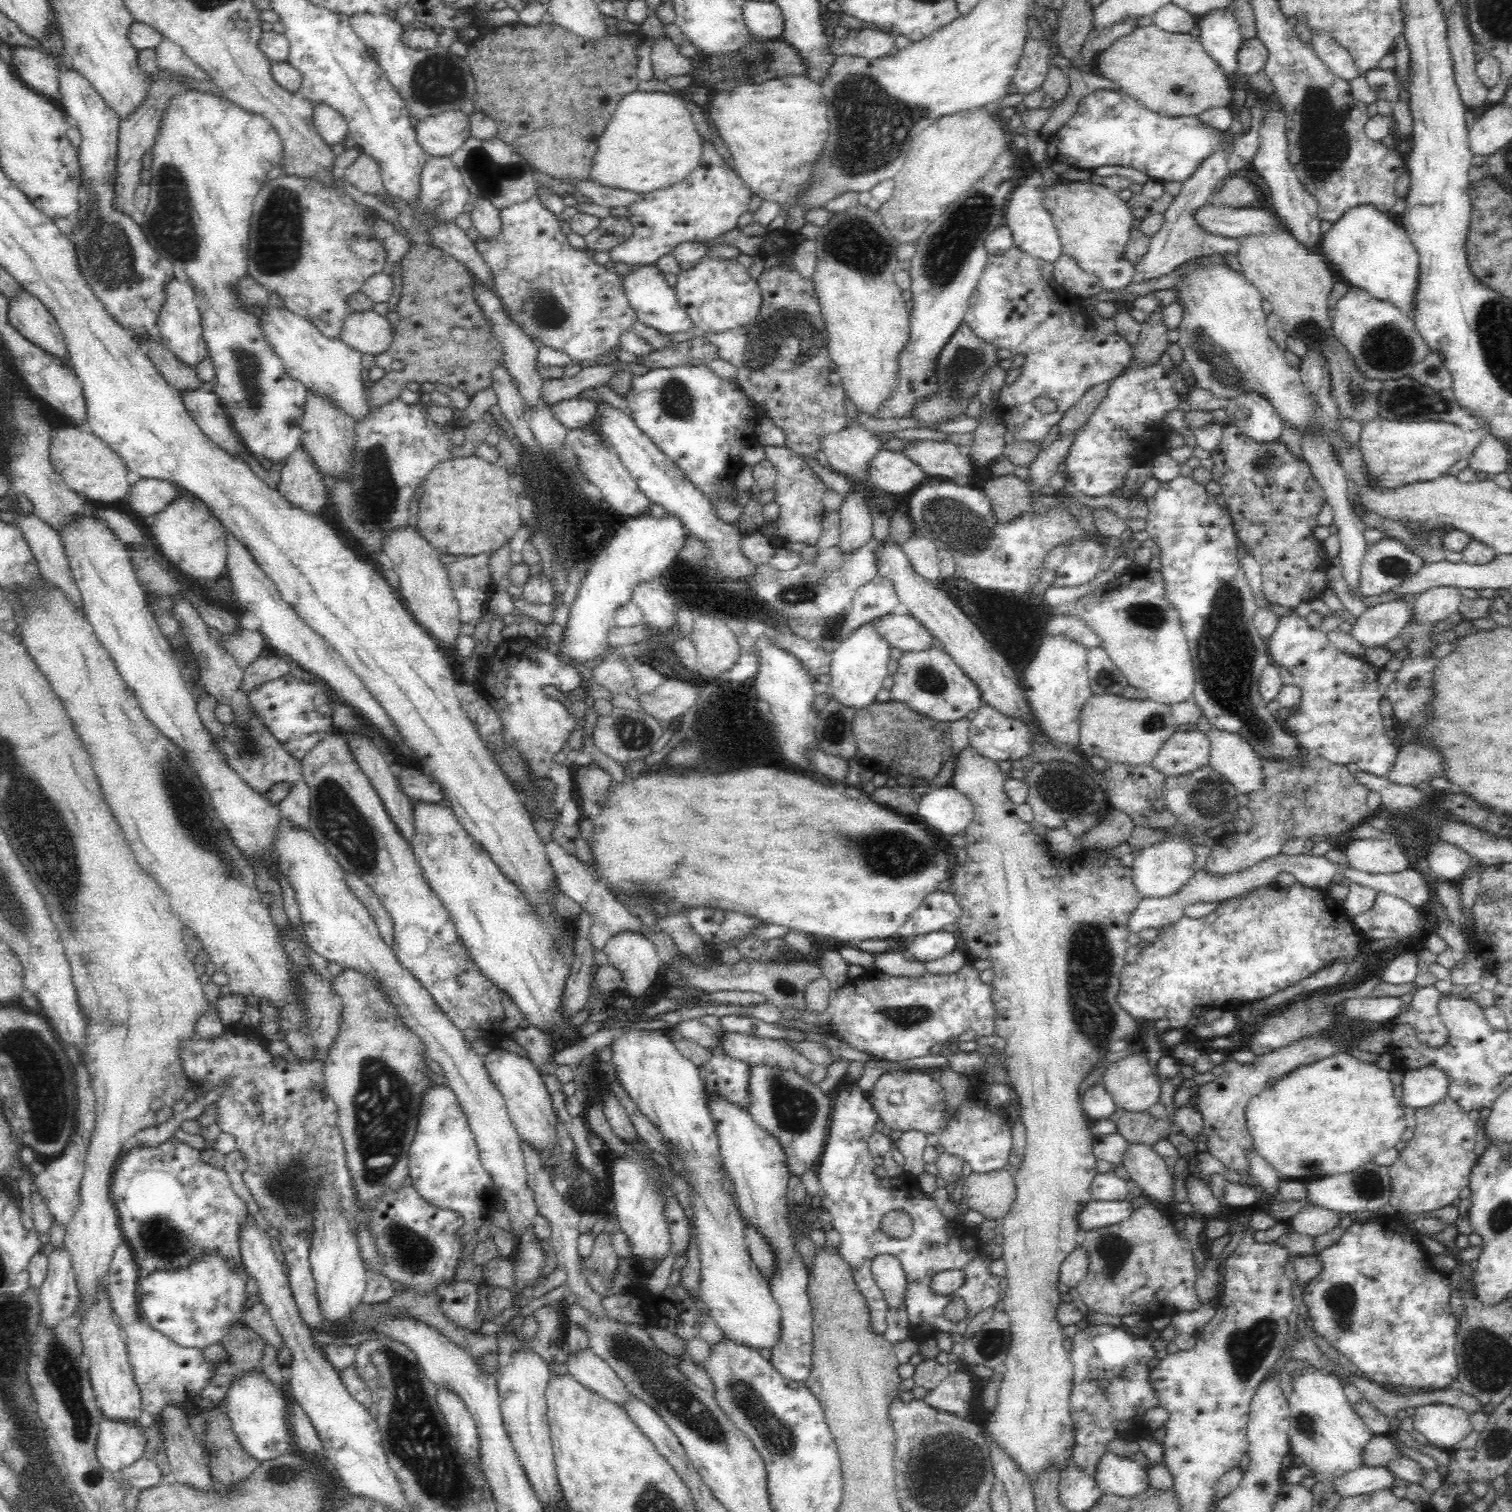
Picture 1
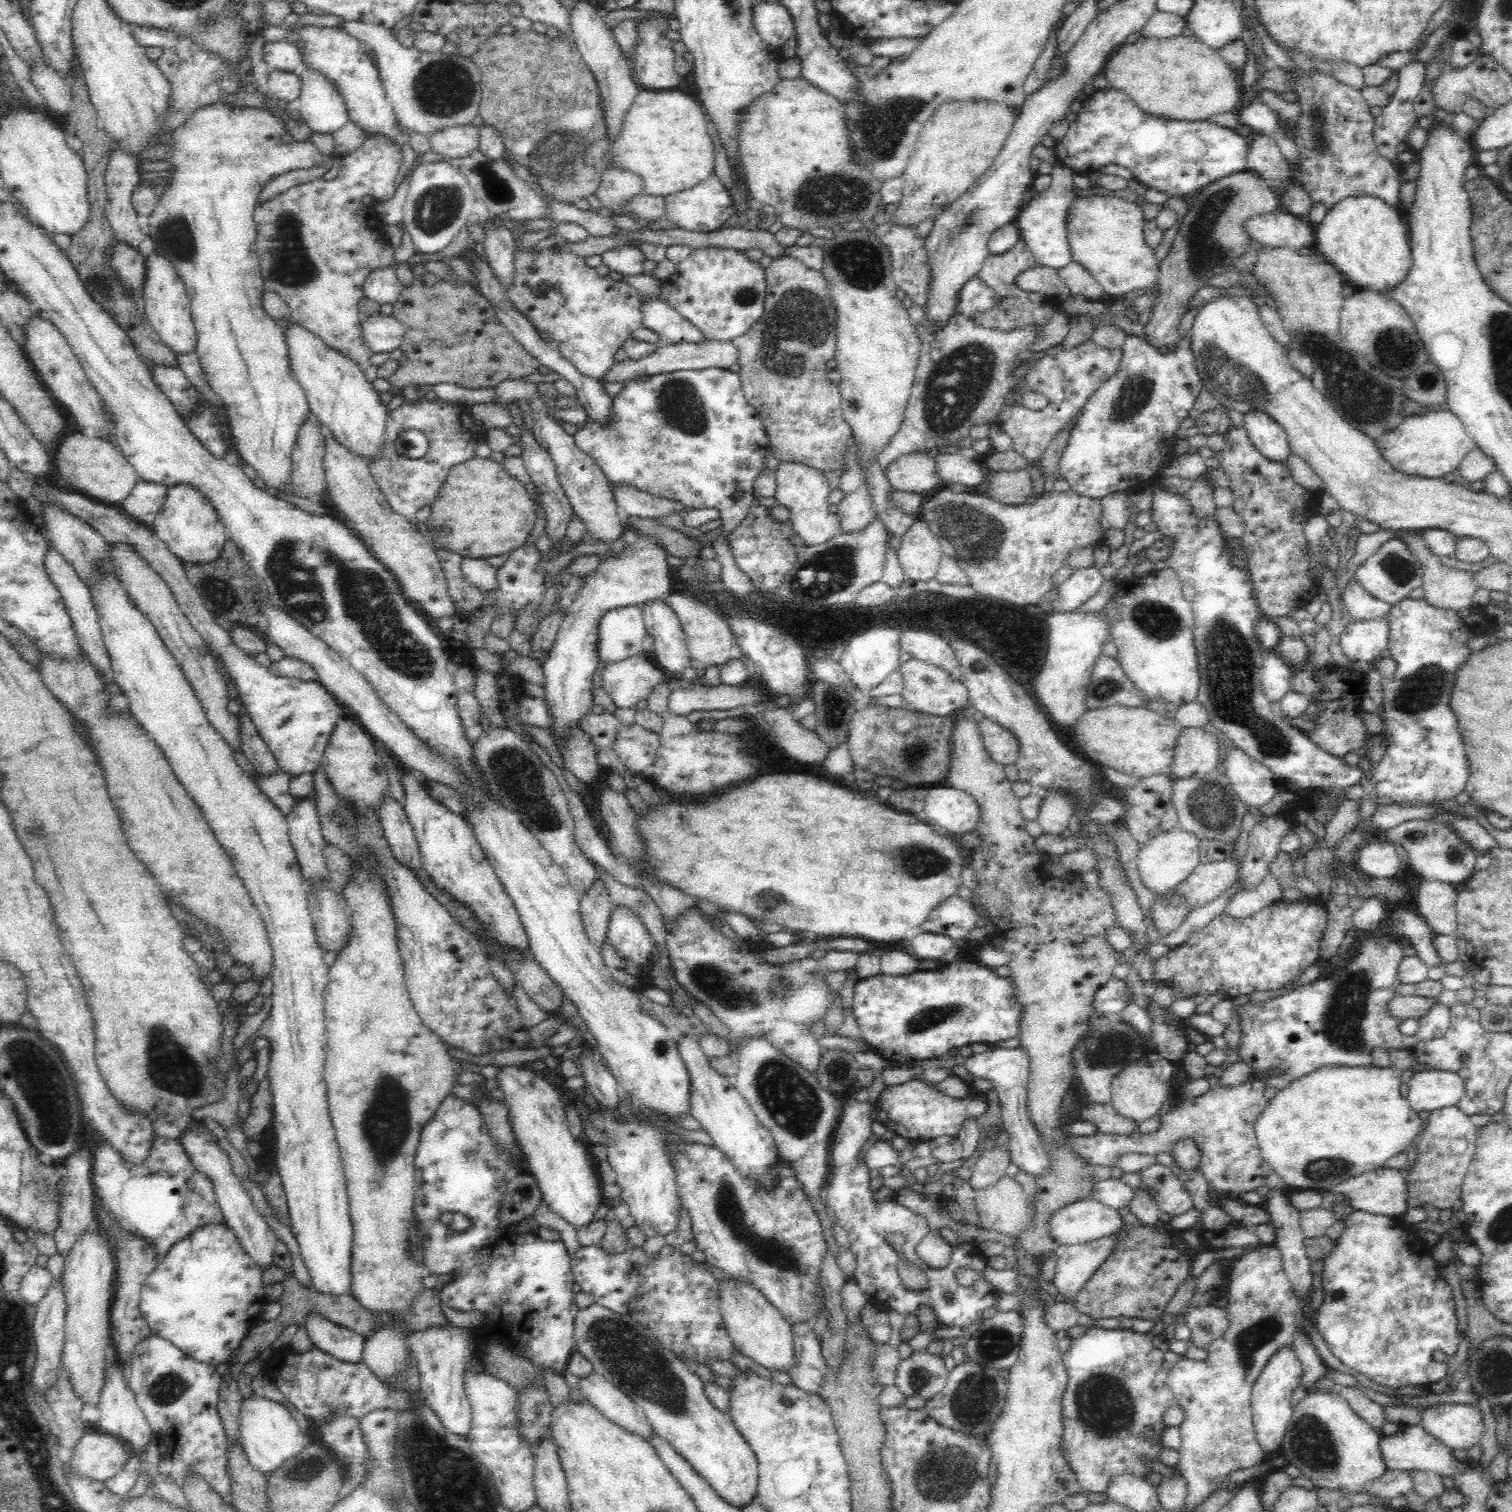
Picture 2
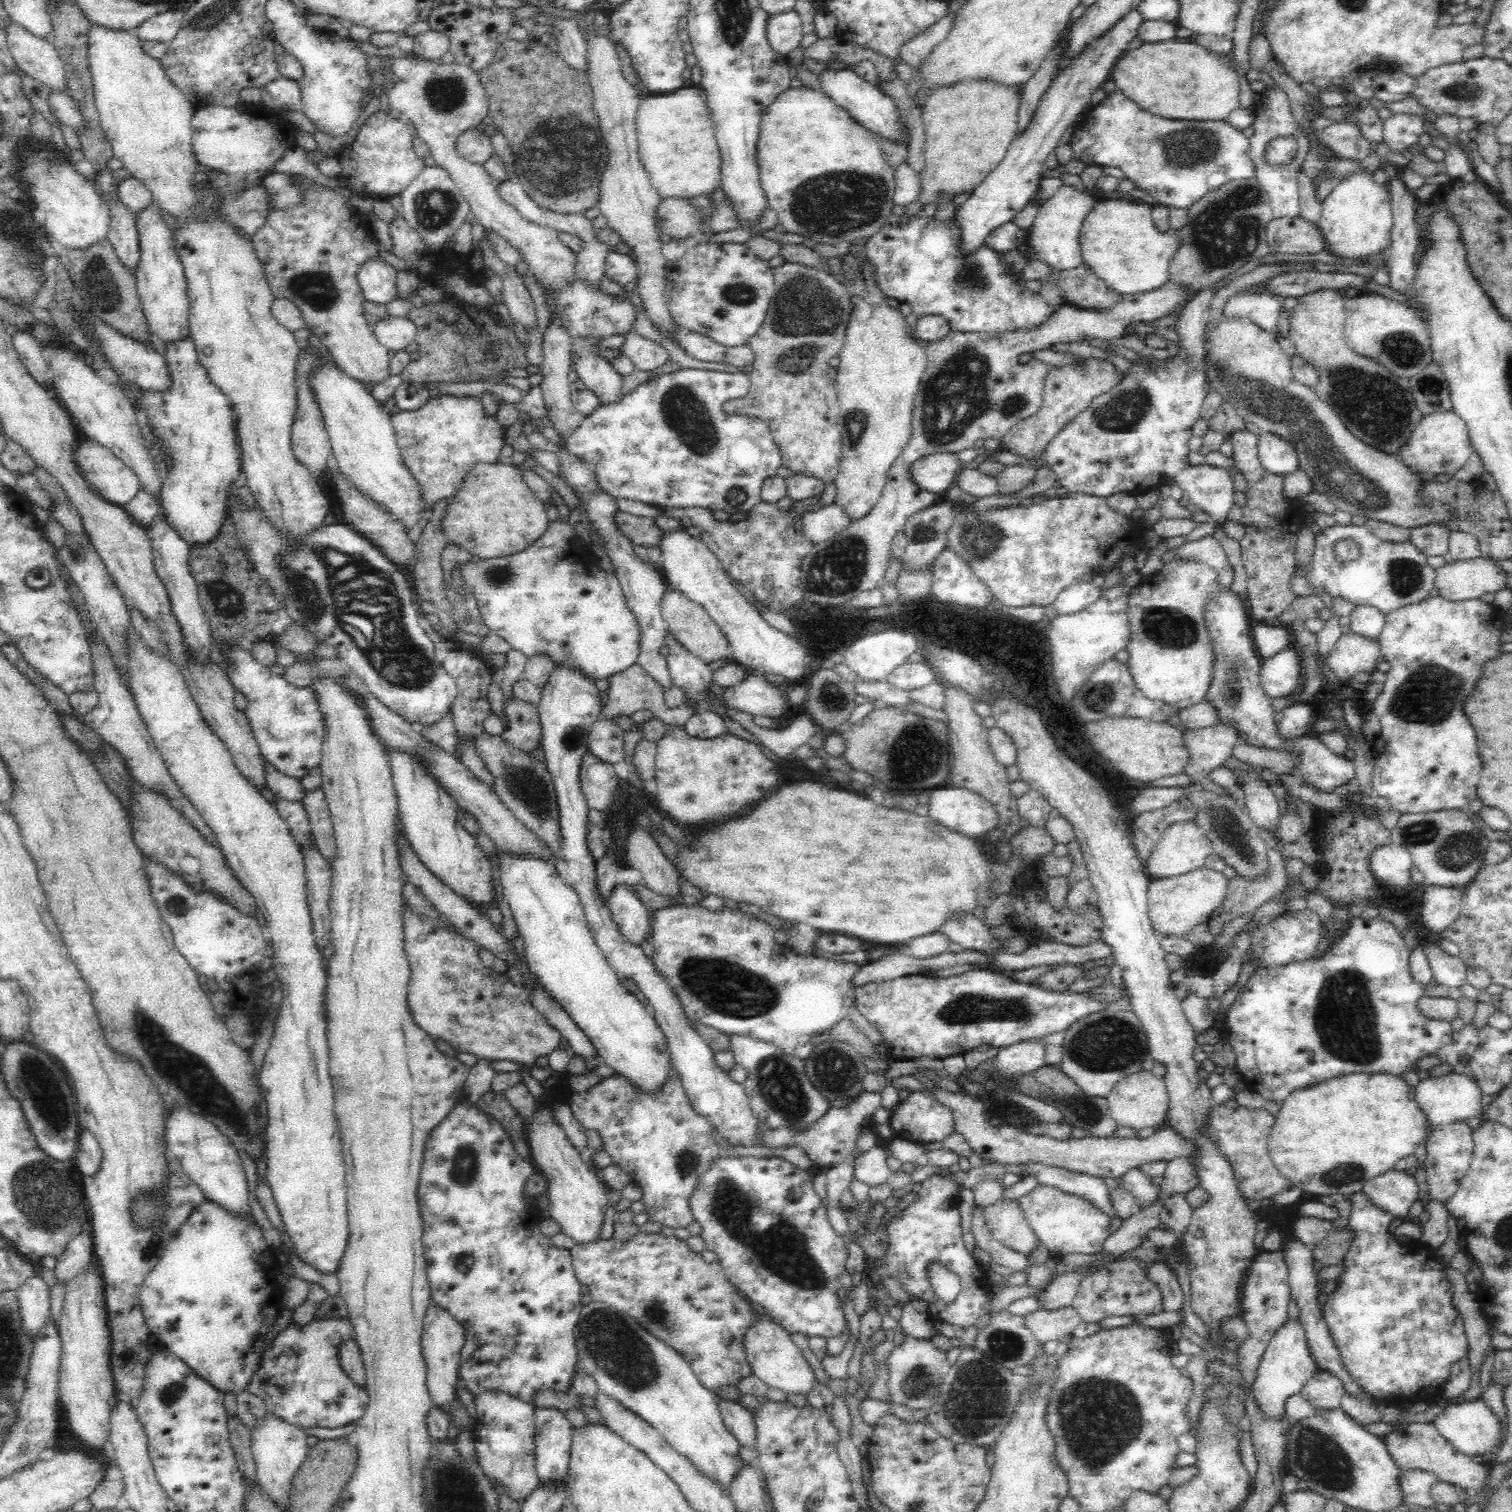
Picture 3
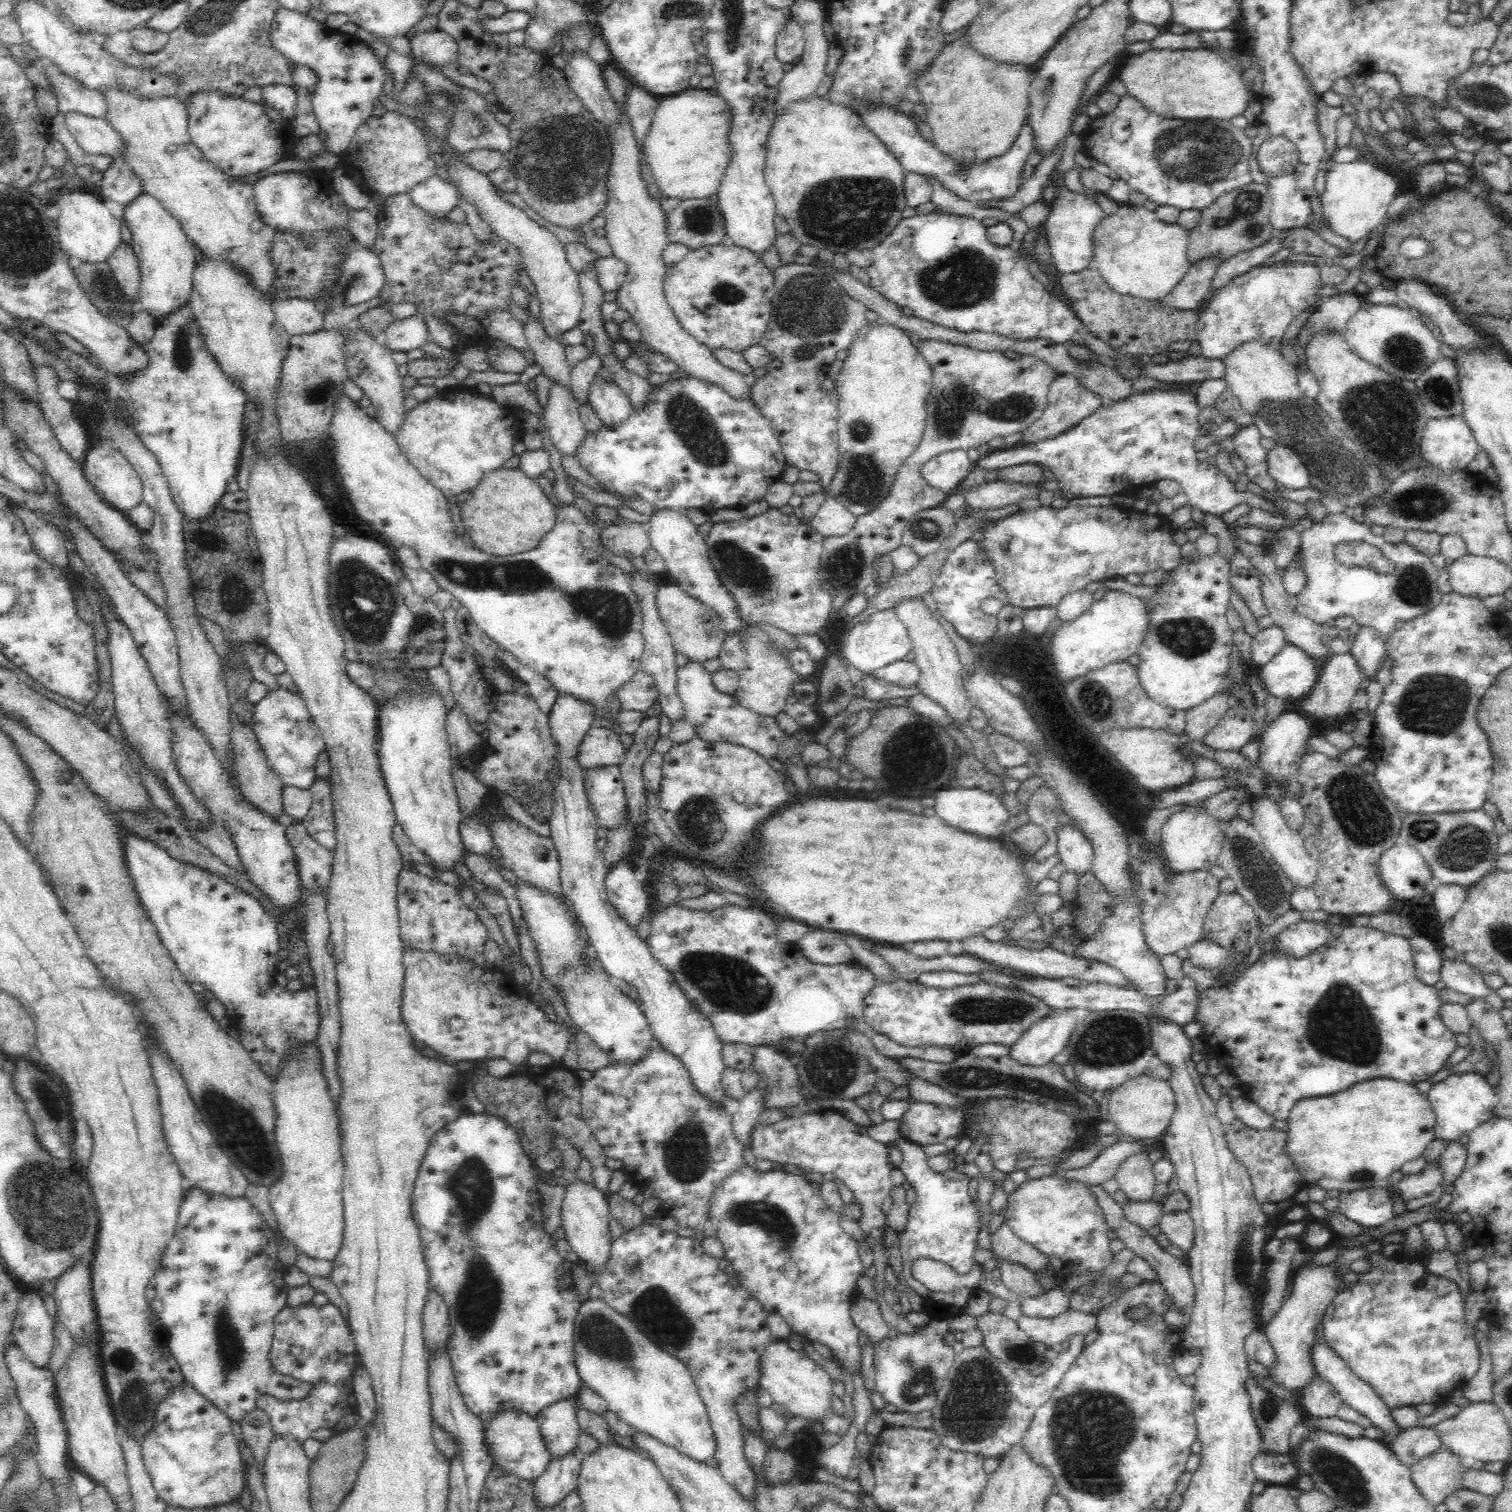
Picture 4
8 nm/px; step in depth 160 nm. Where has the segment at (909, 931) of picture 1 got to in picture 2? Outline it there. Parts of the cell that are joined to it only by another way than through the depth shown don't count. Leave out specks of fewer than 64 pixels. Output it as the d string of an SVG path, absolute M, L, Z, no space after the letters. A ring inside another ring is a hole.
M958 895L940 903L929 914L930 920L922 923L920 931L944 934L952 940L967 940L976 926L976 913L972 905Z

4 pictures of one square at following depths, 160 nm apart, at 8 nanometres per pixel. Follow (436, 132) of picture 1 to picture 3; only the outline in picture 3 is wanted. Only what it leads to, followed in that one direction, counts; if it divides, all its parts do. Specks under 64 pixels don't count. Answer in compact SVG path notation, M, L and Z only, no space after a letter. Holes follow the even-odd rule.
M479 126L462 132L455 145L462 158L477 165L483 165L494 153L491 138L483 134Z

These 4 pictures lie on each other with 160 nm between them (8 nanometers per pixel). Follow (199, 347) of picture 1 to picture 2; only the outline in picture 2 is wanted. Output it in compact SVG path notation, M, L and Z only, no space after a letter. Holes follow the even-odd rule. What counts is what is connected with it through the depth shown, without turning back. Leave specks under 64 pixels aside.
M154 249L152 254L146 257L146 274L144 275L146 275L142 286L144 312L154 332L174 353L195 351L197 335L190 312L190 297L185 289L184 281L173 268L173 264Z

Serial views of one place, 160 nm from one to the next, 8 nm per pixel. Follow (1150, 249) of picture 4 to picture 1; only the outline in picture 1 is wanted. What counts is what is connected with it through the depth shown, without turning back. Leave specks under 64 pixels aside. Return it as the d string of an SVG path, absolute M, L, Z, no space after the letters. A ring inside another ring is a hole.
M1089 180L1058 181L1056 188L1045 189L1043 206L1052 215L1063 253L1074 258L1084 272L1096 275L1106 290L1120 290L1128 286L1130 282L1134 282L1135 263L1124 256L1124 251L1127 248L1127 240L1132 230L1132 221L1136 218L1124 198L1119 198L1118 194L1108 190L1108 187L1092 184Z

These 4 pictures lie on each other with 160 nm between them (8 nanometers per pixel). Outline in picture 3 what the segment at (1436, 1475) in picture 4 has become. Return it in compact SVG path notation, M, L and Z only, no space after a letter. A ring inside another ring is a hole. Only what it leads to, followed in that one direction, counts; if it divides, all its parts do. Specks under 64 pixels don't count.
M1415 1468L1401 1472L1399 1487L1403 1494L1403 1502L1411 1507L1432 1509L1436 1503L1431 1497L1431 1488L1436 1484L1438 1477L1433 1472Z

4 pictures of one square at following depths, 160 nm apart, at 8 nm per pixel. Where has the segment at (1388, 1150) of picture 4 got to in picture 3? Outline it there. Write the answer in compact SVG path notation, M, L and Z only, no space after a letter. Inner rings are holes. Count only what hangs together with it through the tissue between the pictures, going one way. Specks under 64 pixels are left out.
M1352 1073L1332 1077L1292 1091L1281 1106L1268 1134L1269 1156L1293 1186L1314 1197L1361 1191L1363 1181L1394 1169L1401 1158L1414 1154L1428 1137L1427 1116L1414 1100L1412 1088L1394 1074Z

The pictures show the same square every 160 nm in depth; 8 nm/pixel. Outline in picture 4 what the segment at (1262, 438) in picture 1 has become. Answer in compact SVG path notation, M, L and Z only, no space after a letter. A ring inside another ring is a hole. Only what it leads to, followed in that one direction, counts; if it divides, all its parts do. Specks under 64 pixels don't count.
M1277 444L1267 451L1268 473L1282 488L1304 490L1310 488L1312 476L1305 461L1292 447Z

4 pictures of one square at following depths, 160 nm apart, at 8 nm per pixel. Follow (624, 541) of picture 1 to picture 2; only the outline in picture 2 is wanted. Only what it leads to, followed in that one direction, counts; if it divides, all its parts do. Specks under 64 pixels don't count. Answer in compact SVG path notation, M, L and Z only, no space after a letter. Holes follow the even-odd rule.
M638 536L628 550L608 558L593 573L583 578L583 585L569 608L568 616L560 624L548 658L541 664L544 675L543 698L547 702L548 713L552 716L548 733L561 758L571 730L580 727L581 718L592 713L595 705L592 676L598 668L596 642L601 615L616 606L640 606L650 599L660 599L671 592L670 565L666 563L666 555L666 549L656 545L652 537Z

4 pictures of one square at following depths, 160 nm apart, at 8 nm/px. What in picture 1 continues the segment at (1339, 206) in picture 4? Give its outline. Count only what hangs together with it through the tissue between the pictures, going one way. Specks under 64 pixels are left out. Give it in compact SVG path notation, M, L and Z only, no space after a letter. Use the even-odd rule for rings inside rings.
M1372 205L1354 206L1322 235L1320 252L1327 262L1338 266L1338 276L1346 283L1390 302L1411 318L1418 286L1419 256L1406 229L1393 213L1381 212Z

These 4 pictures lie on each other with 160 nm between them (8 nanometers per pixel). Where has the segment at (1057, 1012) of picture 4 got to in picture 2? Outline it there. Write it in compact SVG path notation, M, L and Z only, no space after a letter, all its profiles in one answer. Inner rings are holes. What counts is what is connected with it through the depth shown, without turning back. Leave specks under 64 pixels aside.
M990 1047L986 1052L972 1053L967 1059L961 1060L965 1063L968 1072L975 1076L990 1080L993 1090L998 1092L1000 1107L1002 1110L1002 1121L1004 1130L1010 1136L1010 1158L1011 1163L1028 1174L1039 1175L1047 1169L1047 1154L1040 1144L1039 1133L1028 1118L1028 1081L1029 1081L1029 1058L1027 1052L1021 1047L1004 1048Z

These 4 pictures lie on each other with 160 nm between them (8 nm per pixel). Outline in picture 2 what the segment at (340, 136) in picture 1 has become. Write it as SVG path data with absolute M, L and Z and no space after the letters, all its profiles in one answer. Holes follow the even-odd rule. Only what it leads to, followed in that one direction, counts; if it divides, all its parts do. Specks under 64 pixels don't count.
M305 63L297 72L301 82L299 111L303 121L313 132L333 134L340 130L349 121L349 114L335 84Z

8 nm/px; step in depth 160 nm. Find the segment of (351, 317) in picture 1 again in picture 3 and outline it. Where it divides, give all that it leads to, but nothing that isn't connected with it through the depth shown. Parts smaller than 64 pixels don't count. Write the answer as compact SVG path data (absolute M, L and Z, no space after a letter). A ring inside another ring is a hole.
M388 316L372 324L373 334L388 351L405 350L416 338L416 325L408 317Z

